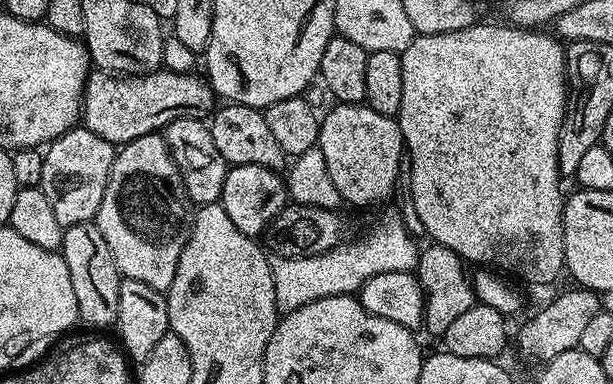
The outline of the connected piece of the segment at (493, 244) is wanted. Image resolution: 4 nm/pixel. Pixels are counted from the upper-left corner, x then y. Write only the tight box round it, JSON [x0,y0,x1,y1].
[395,24,567,286]

